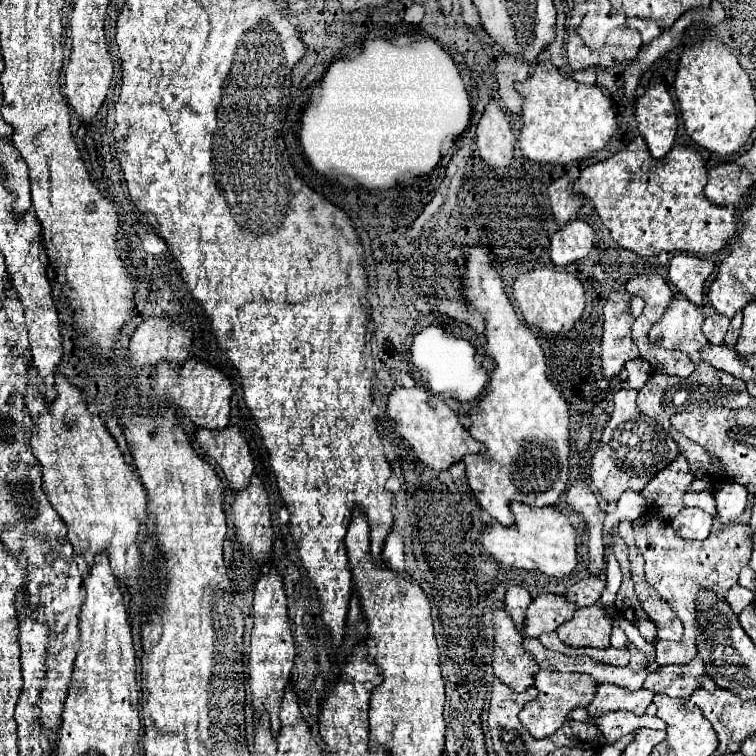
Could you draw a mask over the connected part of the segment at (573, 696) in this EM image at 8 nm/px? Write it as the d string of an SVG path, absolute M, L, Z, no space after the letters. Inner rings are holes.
M540 671L536 675L536 683L534 687L538 689L538 695L534 701L528 701L522 711L520 711L520 721L522 725L530 731L530 735L534 739L544 739L548 735L552 735L554 731L558 731L566 721L568 715L578 709L584 707L588 709L592 699L596 697L596 681L586 675L586 673L560 673L560 671Z

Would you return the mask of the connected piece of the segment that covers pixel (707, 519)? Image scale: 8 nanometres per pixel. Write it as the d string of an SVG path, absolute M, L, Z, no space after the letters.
M684 507L678 517L671 521L671 526L677 535L682 535L686 539L706 539L710 535L712 527L712 515L704 513L697 507Z

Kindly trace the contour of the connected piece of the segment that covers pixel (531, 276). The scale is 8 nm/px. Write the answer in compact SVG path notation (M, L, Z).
M532 269L528 273L522 273L514 281L514 299L518 303L518 309L528 325L536 325L546 335L566 333L574 327L576 319L584 313L584 287L582 283L568 271L558 269Z

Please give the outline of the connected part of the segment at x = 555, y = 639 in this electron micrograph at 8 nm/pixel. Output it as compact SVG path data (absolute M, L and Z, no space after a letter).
M548 631L544 635L540 635L540 641L546 649L552 649L552 651L560 651L560 637L556 635L556 631Z

